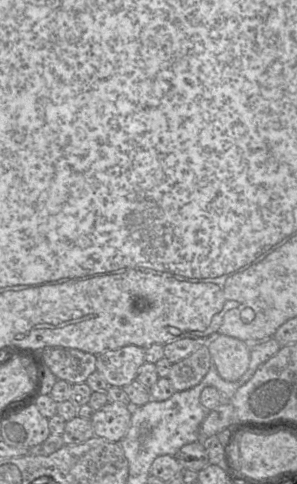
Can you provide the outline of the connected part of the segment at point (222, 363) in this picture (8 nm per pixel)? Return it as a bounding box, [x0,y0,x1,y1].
[207,335,250,381]

